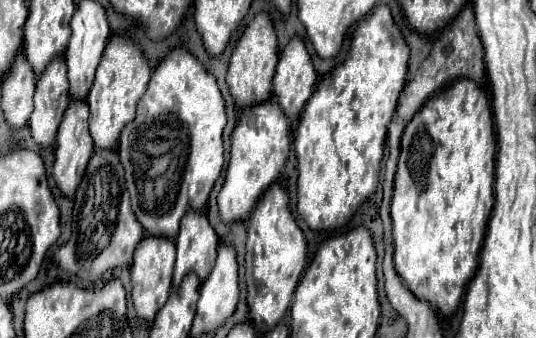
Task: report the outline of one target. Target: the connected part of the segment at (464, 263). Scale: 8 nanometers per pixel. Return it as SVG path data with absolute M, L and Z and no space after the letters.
M458 79L448 89L434 95L414 115L402 135L402 153L392 197L394 265L404 285L446 317L456 313L466 283L478 267L480 249L494 207L494 169L496 133L492 125L492 107L486 91L472 79Z

